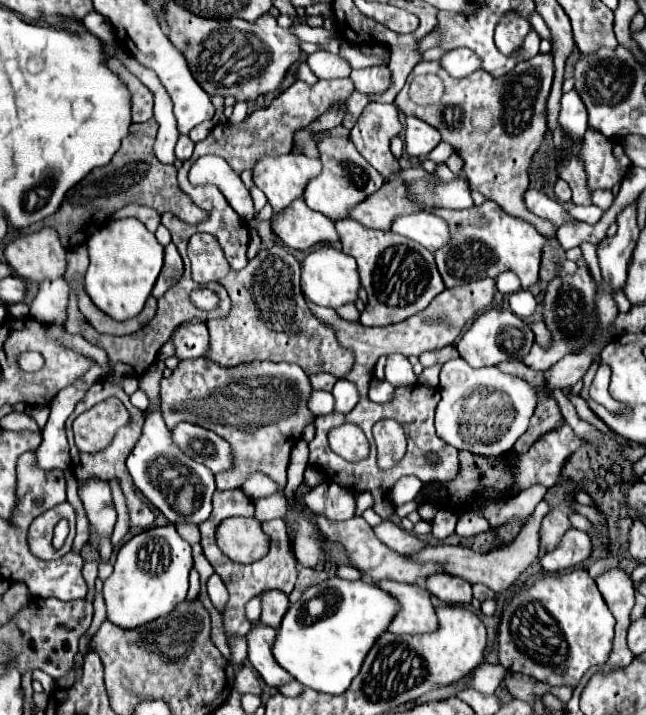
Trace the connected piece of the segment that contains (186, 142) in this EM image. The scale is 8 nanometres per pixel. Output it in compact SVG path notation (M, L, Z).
M180 134L180 140L176 144L176 158L180 162L188 160L192 156L194 151L194 142L190 139L188 135Z

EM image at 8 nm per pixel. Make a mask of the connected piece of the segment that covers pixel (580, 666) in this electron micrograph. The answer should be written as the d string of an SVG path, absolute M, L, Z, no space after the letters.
M570 570L568 574L546 576L532 588L518 590L504 606L498 626L498 658L506 670L528 674L550 686L576 688L580 678L592 668L606 664L614 638L614 616L608 610L596 582L586 570Z

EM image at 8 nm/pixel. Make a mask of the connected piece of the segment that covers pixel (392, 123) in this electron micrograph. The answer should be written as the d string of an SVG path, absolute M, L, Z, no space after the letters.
M370 102L350 132L350 140L356 150L382 174L384 182L392 174L400 172L398 160L390 152L390 142L400 136L400 132L402 124L398 120L396 106L380 102Z

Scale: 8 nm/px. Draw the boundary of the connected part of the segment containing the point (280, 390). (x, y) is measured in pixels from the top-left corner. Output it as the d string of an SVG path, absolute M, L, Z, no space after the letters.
M206 358L182 360L170 378L162 378L162 384L160 384L162 418L170 430L180 422L190 422L190 424L216 432L218 436L222 436L224 440L232 444L236 464L228 472L216 476L216 490L240 488L246 476L252 472L262 472L270 476L280 488L284 488L290 450L300 440L300 432L304 430L304 424L308 424L308 420L314 422L312 412L308 412L306 408L306 400L310 392L312 392L310 380L304 374L304 370L296 364L286 364L286 362L276 364L276 362L254 360L254 362L238 364L232 368L224 368Z

